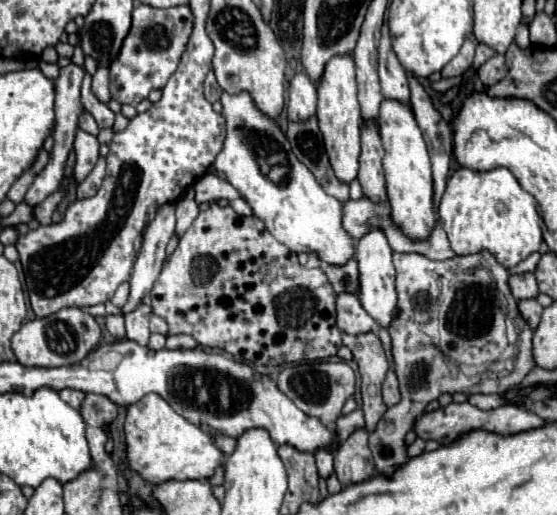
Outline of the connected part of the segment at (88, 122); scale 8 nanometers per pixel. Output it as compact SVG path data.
M83 110L81 118L79 118L79 128L85 130L85 132L89 132L89 134L97 134L97 132L99 132L99 128L97 128L93 116L91 116L87 110Z

